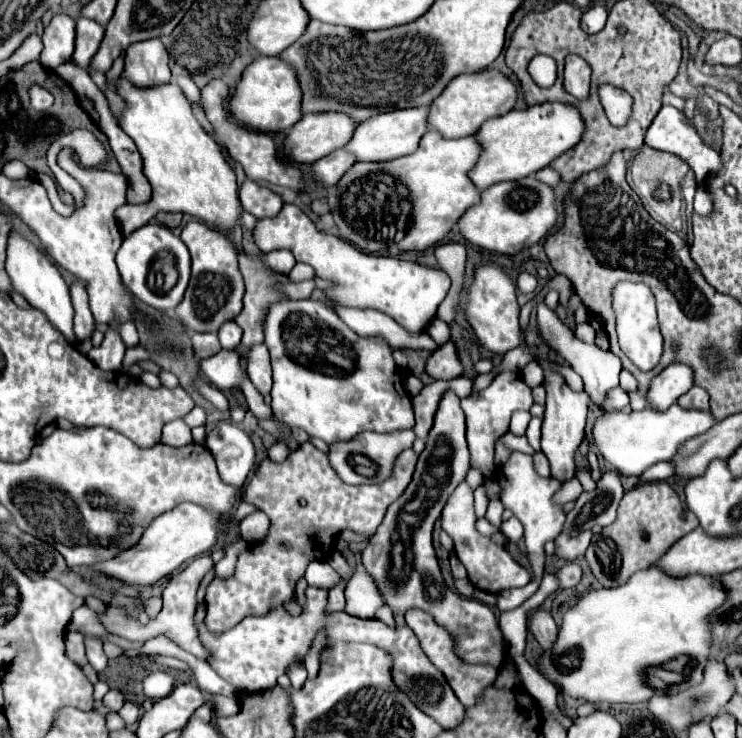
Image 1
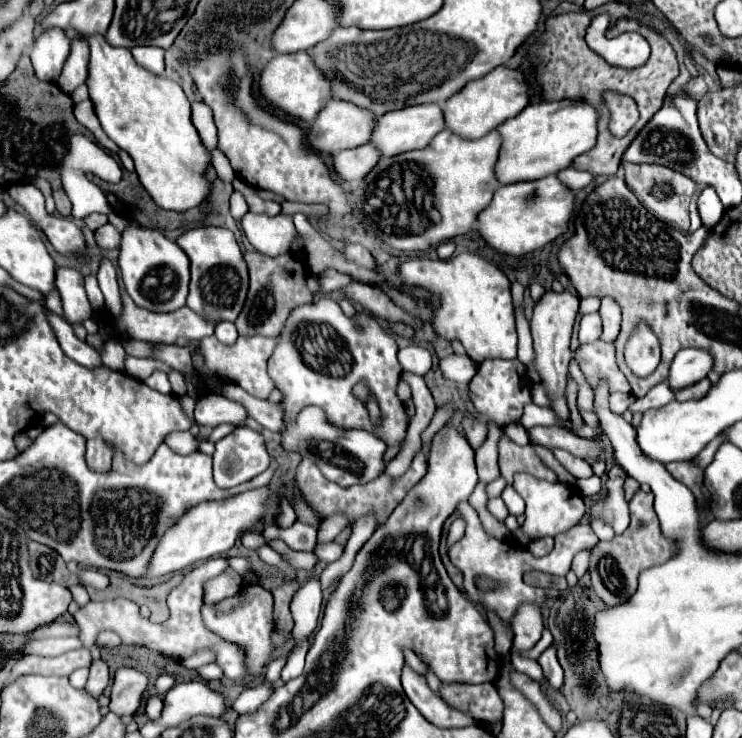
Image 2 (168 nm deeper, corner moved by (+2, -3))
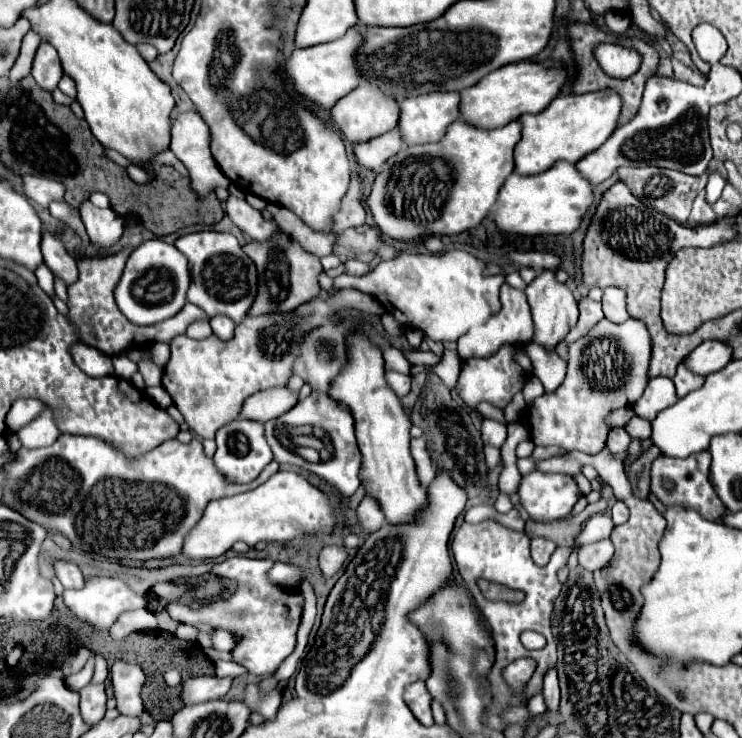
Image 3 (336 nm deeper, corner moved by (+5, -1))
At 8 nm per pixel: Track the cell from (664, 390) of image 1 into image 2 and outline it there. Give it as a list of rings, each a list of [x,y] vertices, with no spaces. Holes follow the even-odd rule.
[[[682,349],[672,361],[668,385],[678,391],[680,387],[688,387],[700,379],[704,379],[714,365],[714,359],[704,349]]]

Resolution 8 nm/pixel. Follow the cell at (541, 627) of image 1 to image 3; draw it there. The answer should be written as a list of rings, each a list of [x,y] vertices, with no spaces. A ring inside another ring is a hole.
[[[555,667],[549,669],[549,673],[545,673],[545,679],[543,679],[543,695],[545,695],[547,707],[555,711],[559,707],[559,681],[557,681]]]

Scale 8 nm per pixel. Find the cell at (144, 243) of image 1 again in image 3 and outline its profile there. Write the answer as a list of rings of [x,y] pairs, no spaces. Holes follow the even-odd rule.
[[[161,239],[143,241],[135,247],[127,259],[123,277],[115,289],[115,301],[121,313],[135,325],[153,325],[157,321],[169,319],[183,309],[187,303],[185,295],[191,283],[191,273],[185,255],[181,255],[175,245]]]

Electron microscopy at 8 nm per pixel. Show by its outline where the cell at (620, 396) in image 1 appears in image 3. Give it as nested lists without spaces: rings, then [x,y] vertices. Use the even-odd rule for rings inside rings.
[[[661,377],[661,379],[651,379],[647,383],[645,395],[637,403],[633,403],[631,409],[635,411],[635,415],[651,421],[661,409],[671,407],[675,401],[677,401],[677,397],[675,397],[673,381],[667,377]]]

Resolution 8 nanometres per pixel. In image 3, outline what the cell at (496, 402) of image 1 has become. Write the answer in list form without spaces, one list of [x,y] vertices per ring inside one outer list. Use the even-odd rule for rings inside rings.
[[[503,345],[491,357],[485,357],[485,359],[473,357],[473,359],[463,361],[461,375],[459,375],[459,381],[457,381],[455,391],[465,401],[465,405],[471,407],[473,411],[483,401],[487,401],[487,403],[491,403],[495,407],[507,407],[511,403],[513,395],[523,389],[525,381],[527,381],[527,373],[513,361],[513,349],[509,345]]]

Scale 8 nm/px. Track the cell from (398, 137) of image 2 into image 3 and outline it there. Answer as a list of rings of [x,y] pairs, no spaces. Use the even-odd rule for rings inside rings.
[[[429,93],[399,103],[399,133],[405,145],[439,141],[449,123],[459,119],[459,93]]]

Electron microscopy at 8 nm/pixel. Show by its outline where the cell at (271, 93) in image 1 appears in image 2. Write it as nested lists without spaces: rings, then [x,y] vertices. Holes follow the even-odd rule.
[[[300,51],[290,55],[278,55],[276,59],[272,59],[272,63],[268,63],[268,67],[264,67],[260,77],[260,93],[284,113],[302,121],[314,121],[326,101],[332,99],[332,81],[324,77],[324,73],[316,67],[308,53]]]

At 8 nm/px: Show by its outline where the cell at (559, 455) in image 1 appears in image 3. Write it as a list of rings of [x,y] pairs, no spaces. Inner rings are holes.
[[[543,271],[535,277],[535,281],[531,285],[527,285],[525,289],[527,293],[527,301],[531,307],[531,315],[533,315],[533,323],[535,323],[535,333],[533,333],[533,343],[541,345],[547,351],[555,351],[555,347],[567,337],[567,333],[573,329],[573,325],[577,323],[577,301],[571,295],[571,291],[563,285],[555,281],[555,273],[553,271]]]

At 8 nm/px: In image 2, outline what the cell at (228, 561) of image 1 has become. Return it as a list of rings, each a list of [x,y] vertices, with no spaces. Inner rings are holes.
[[[222,573],[220,577],[212,579],[204,587],[204,603],[218,603],[226,597],[234,597],[240,589],[242,578],[238,573]]]

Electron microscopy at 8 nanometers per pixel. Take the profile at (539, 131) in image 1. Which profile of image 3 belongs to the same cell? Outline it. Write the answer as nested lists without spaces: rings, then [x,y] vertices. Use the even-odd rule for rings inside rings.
[[[603,89],[585,95],[559,95],[541,113],[523,115],[521,139],[515,145],[515,173],[517,175],[539,175],[551,169],[557,161],[577,163],[587,153],[599,149],[607,137],[615,131],[621,111],[621,97],[613,89]]]

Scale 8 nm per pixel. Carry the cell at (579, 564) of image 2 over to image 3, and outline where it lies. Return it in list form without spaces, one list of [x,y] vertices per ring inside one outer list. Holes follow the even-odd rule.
[[[603,539],[603,541],[597,541],[597,543],[589,543],[589,545],[581,545],[579,547],[579,555],[577,555],[578,563],[587,569],[587,571],[597,571],[601,569],[603,565],[607,565],[609,557],[613,555],[613,545],[609,539]],[[605,555],[607,557],[605,557]],[[605,559],[605,563],[603,563]]]

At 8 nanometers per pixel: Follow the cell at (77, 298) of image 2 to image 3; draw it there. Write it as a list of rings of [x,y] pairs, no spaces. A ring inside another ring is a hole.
[[[45,231],[43,241],[41,241],[41,251],[43,251],[45,265],[53,271],[55,277],[59,277],[65,285],[73,285],[77,281],[79,277],[77,261],[65,251],[59,235]]]

